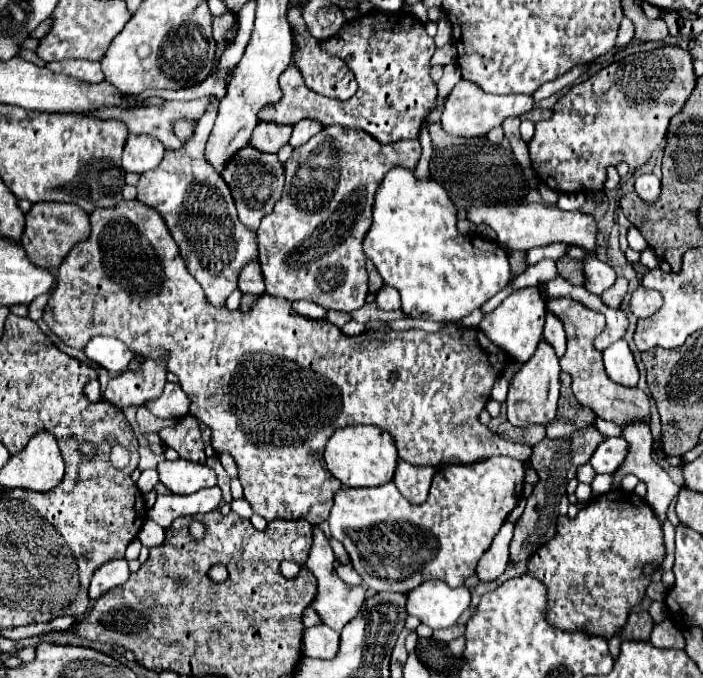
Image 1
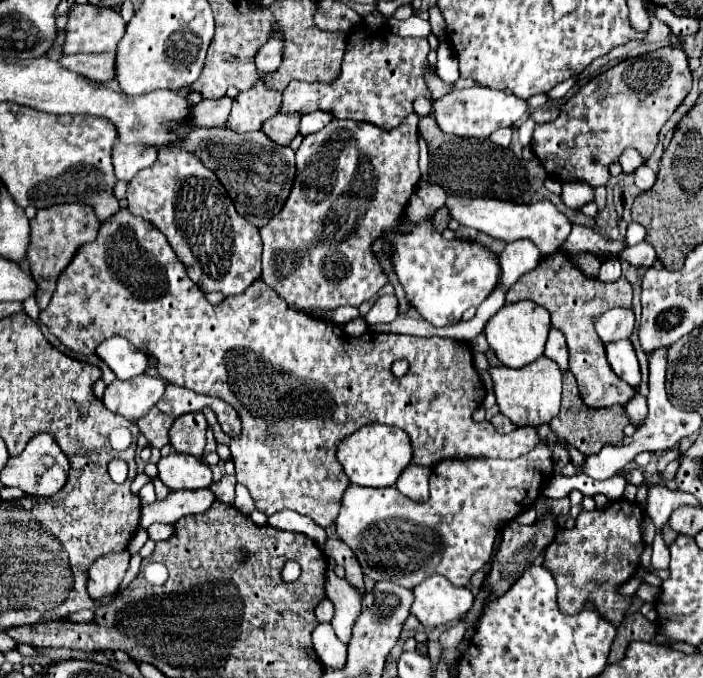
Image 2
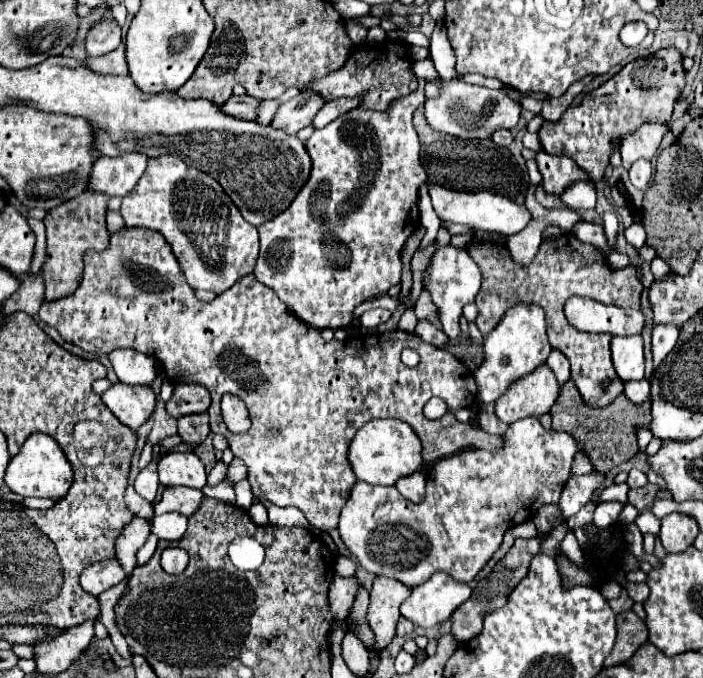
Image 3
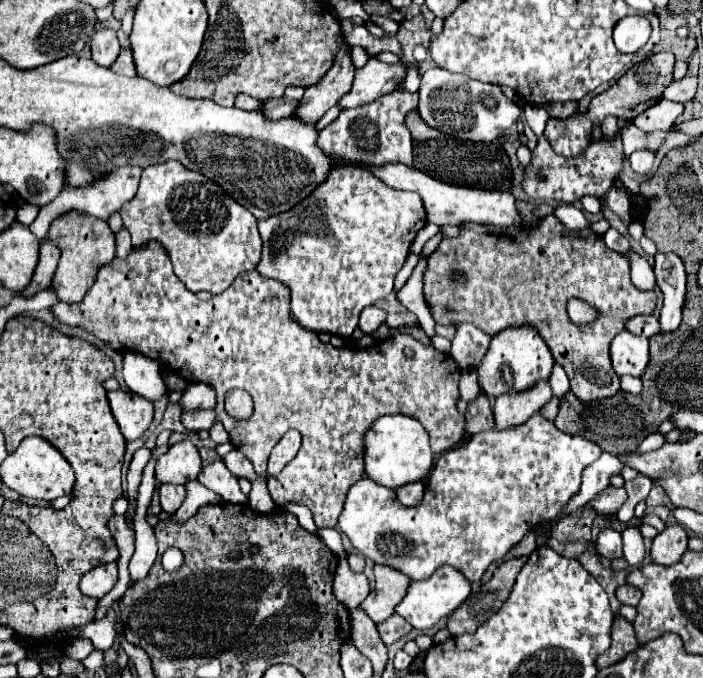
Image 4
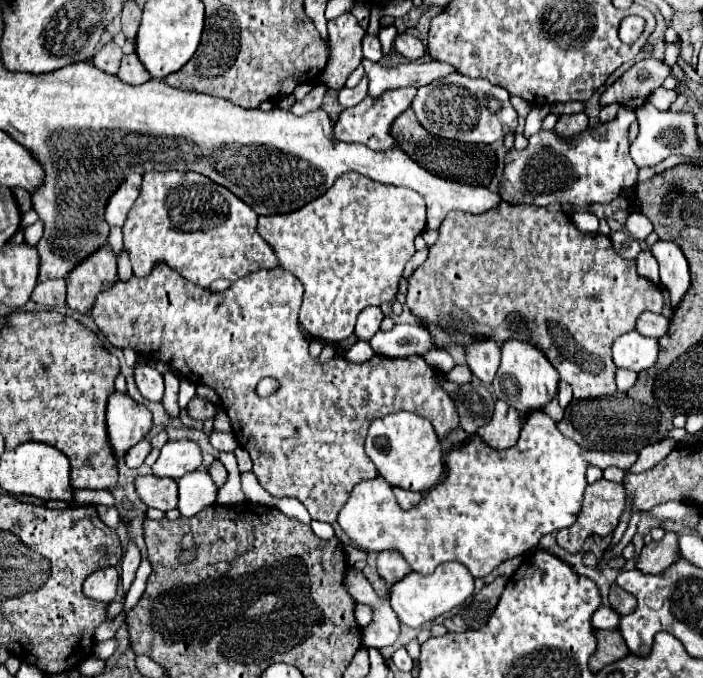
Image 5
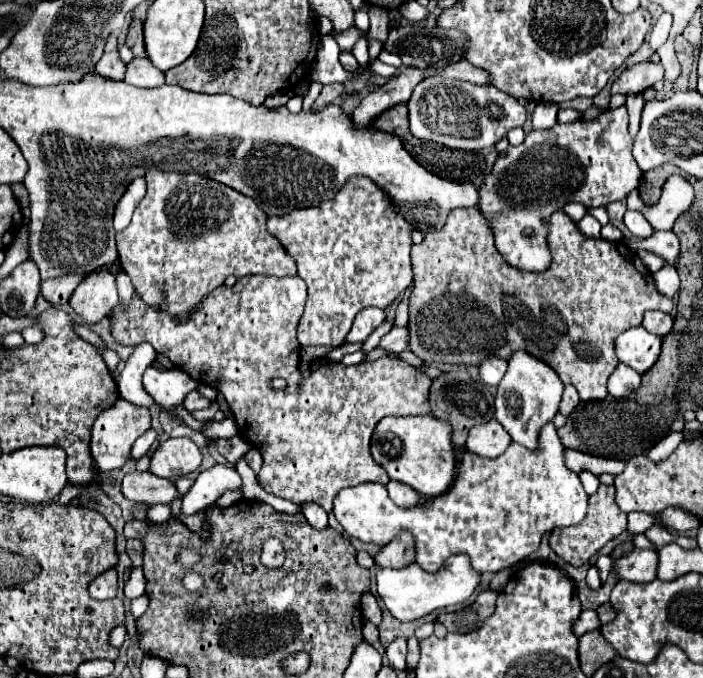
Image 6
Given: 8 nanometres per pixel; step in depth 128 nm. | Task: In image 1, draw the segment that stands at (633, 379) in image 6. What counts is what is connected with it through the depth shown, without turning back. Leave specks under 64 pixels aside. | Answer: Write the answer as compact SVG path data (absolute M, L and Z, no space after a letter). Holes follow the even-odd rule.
M632 422L632 424L626 424L622 436L624 436L624 440L628 442L628 456L624 458L624 464L620 464L620 468L614 472L612 486L620 486L620 484L622 484L622 478L628 476L628 474L638 476L638 478L640 478L642 482L646 482L646 486L648 486L646 502L650 504L650 508L654 510L654 514L658 516L658 520L664 522L668 504L678 496L680 486L676 486L676 484L670 480L670 476L666 474L666 470L660 468L660 466L652 460L652 442L654 442L654 440L652 440L650 426L648 426L648 424L644 424L644 422Z

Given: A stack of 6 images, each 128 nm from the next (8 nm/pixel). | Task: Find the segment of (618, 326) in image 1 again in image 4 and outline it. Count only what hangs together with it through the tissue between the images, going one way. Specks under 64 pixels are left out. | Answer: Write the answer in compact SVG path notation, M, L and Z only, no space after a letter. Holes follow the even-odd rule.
M570 300L568 316L574 324L592 324L592 320L600 318L600 312L596 312L590 304L584 304L582 300ZM634 316L634 318L628 320L626 330L632 332L632 334L650 338L650 336L654 336L654 334L660 332L660 324L658 324L656 316Z

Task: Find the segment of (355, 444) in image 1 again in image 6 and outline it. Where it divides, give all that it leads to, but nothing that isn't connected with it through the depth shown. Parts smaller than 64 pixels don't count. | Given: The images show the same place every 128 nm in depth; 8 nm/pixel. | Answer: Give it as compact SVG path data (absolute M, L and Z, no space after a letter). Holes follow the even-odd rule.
M388 416L378 422L372 434L372 458L380 464L390 480L412 486L424 498L440 496L448 490L456 474L456 458L450 442L450 424L434 416Z

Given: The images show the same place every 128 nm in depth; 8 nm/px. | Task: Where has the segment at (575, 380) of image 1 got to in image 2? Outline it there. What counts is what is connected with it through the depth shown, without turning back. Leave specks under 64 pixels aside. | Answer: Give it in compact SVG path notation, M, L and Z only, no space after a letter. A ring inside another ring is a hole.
M554 252L528 274L524 274L510 290L506 300L516 302L516 300L532 300L540 306L544 306L550 312L552 326L564 332L566 344L570 350L570 372L574 374L578 382L578 392L580 398L584 400L586 406L590 408L610 408L614 404L628 404L632 396L636 396L636 388L628 386L624 380L620 380L612 368L606 362L604 354L604 344L600 342L592 320L600 316L600 312L608 312L614 306L626 306L630 308L632 304L632 286L628 280L622 276L616 282L600 282L596 278L586 278L564 252Z

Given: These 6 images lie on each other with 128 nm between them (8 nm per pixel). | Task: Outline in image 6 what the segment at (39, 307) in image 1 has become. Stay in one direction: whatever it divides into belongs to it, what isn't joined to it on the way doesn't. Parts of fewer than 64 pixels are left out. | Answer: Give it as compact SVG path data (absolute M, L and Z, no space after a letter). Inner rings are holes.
M108 268L90 272L70 298L72 310L78 316L82 316L86 324L96 324L98 320L110 316L116 304L118 304L116 276L108 272Z

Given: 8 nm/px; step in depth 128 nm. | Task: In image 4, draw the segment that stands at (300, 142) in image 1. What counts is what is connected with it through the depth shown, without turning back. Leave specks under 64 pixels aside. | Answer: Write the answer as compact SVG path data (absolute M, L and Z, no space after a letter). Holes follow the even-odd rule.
M370 58L364 68L356 70L352 90L338 100L338 106L342 110L364 106L380 98L382 94L388 94L398 86L402 86L404 76L406 76L404 66L398 66L398 64L390 66L390 64L378 62L376 58Z

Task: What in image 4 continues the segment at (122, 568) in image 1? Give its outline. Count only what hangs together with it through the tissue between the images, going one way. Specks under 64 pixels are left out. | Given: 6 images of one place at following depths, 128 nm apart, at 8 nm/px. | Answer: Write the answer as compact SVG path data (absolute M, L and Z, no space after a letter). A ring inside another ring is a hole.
M110 562L110 564L100 564L96 568L92 568L90 572L86 572L80 580L80 590L86 594L86 596L92 596L92 598L102 598L106 596L114 584L116 584L118 576L116 576L116 562Z

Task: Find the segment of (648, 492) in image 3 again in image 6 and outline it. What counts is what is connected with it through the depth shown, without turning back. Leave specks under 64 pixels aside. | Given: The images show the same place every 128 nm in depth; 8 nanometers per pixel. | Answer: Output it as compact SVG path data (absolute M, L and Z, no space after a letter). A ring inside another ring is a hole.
M600 484L598 492L588 498L588 514L586 514L586 518L578 526L554 528L552 530L552 534L550 534L550 546L552 546L552 550L560 558L564 558L566 562L570 562L574 566L580 566L580 564L586 564L608 540L612 540L618 534L622 534L626 530L626 526L628 526L626 524L626 512L622 512L618 508L614 496L616 496L614 486Z

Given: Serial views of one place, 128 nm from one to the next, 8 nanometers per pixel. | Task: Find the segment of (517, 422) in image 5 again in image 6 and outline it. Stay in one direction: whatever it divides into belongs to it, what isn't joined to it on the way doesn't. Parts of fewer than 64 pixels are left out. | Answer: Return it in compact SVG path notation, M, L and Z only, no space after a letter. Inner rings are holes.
M492 418L488 424L478 424L470 430L466 448L478 456L496 458L500 456L508 446L512 444L512 438L508 432L504 432L504 426Z

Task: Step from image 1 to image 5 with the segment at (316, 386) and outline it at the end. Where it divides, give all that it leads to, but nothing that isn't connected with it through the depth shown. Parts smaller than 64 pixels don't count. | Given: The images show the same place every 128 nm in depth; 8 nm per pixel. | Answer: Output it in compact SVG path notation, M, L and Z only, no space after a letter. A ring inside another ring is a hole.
M156 264L144 278L132 276L128 282L116 278L112 288L100 292L90 316L112 346L132 348L148 362L162 360L192 384L214 388L232 422L238 444L248 450L254 462L252 472L262 488L274 498L298 498L308 508L312 520L334 524L352 488L362 480L378 476L372 460L364 452L364 440L372 420L400 410L414 412L432 422L436 436L442 442L448 432L460 424L460 416L454 408L454 400L440 386L446 376L426 364L420 354L406 358L376 354L362 364L354 364L340 354L324 364L320 364L318 358L312 358L308 352L310 338L298 324L302 292L300 280L280 268L256 270L236 280L224 292L210 294L206 288L198 288L172 272L168 264ZM268 376L278 380L278 390L268 398L260 398L256 394L256 384Z

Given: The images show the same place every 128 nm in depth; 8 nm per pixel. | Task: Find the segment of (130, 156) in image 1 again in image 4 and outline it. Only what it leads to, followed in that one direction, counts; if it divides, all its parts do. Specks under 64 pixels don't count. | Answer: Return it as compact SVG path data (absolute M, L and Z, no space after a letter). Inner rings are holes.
M120 166L120 168L114 168L112 172L108 172L108 176L100 176L100 180L92 180L92 184L86 184L86 186L80 186L80 188L64 188L60 192L60 196L56 196L56 200L52 200L48 206L40 208L40 214L30 224L30 230L34 232L36 238L44 240L50 222L56 220L58 216L62 216L66 210L82 210L82 212L88 212L88 214L92 214L96 218L108 220L108 216L114 210L120 210L124 202L134 198L136 190L138 190L140 172L142 172L140 166Z

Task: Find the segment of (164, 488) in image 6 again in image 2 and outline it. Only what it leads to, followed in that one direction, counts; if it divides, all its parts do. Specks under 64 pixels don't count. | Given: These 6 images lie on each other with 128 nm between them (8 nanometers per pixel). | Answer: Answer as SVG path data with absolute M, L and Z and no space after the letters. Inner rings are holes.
M210 488L196 492L170 492L164 500L142 506L140 526L148 528L150 524L174 524L182 516L206 512L212 506L212 500L216 500L216 496Z

